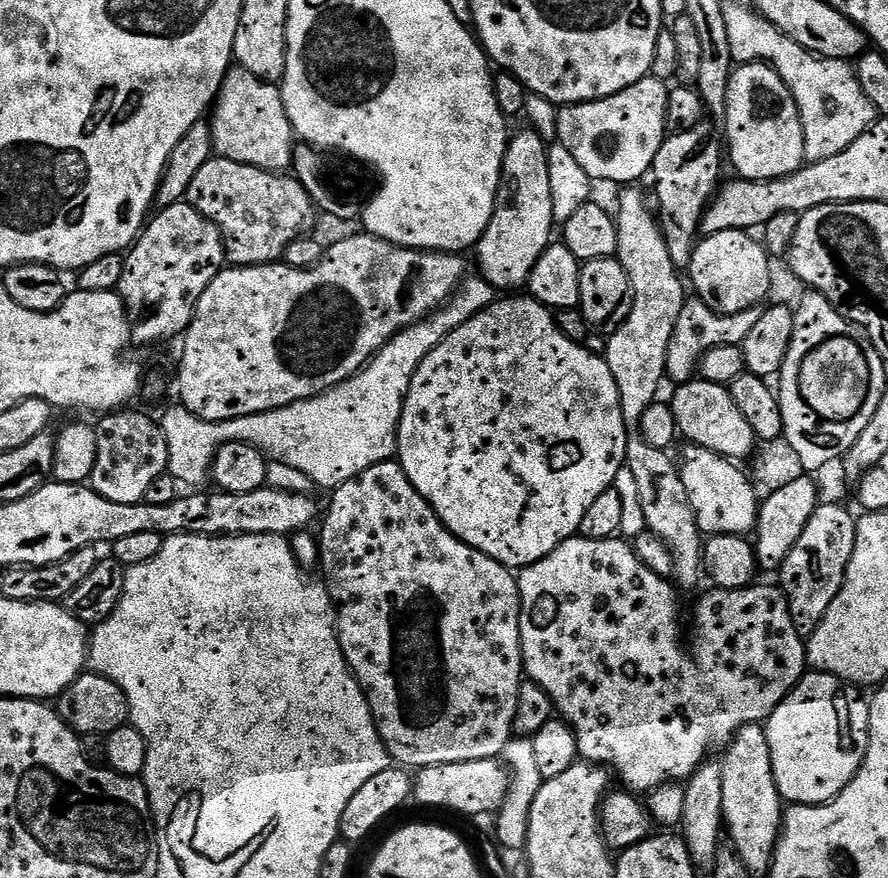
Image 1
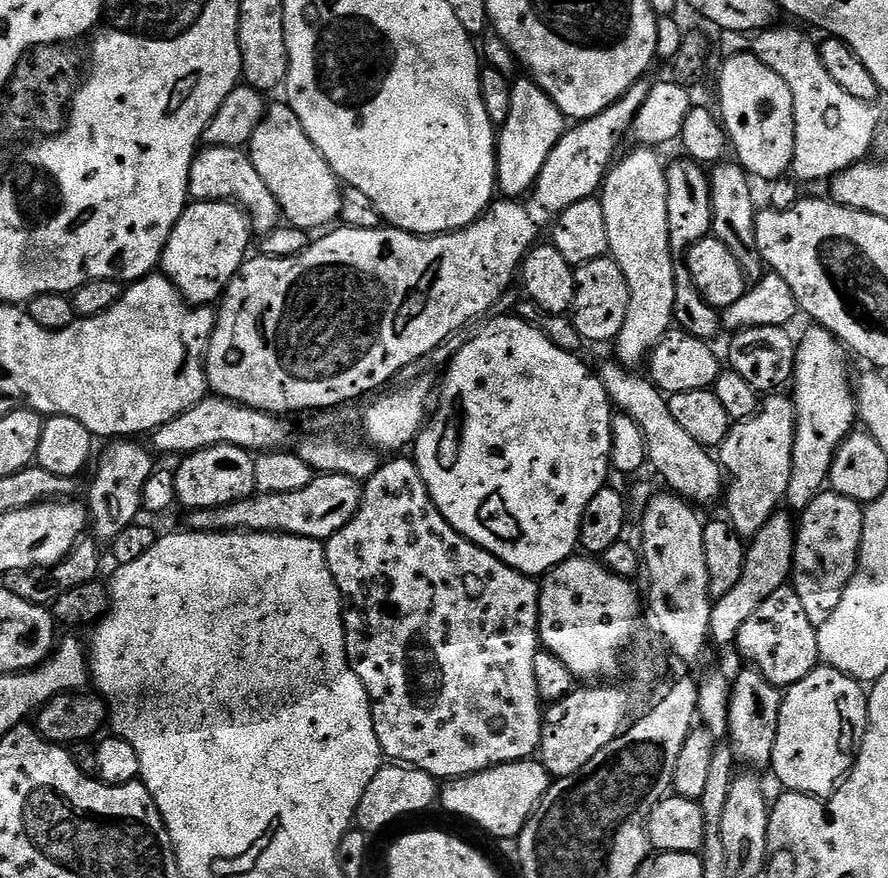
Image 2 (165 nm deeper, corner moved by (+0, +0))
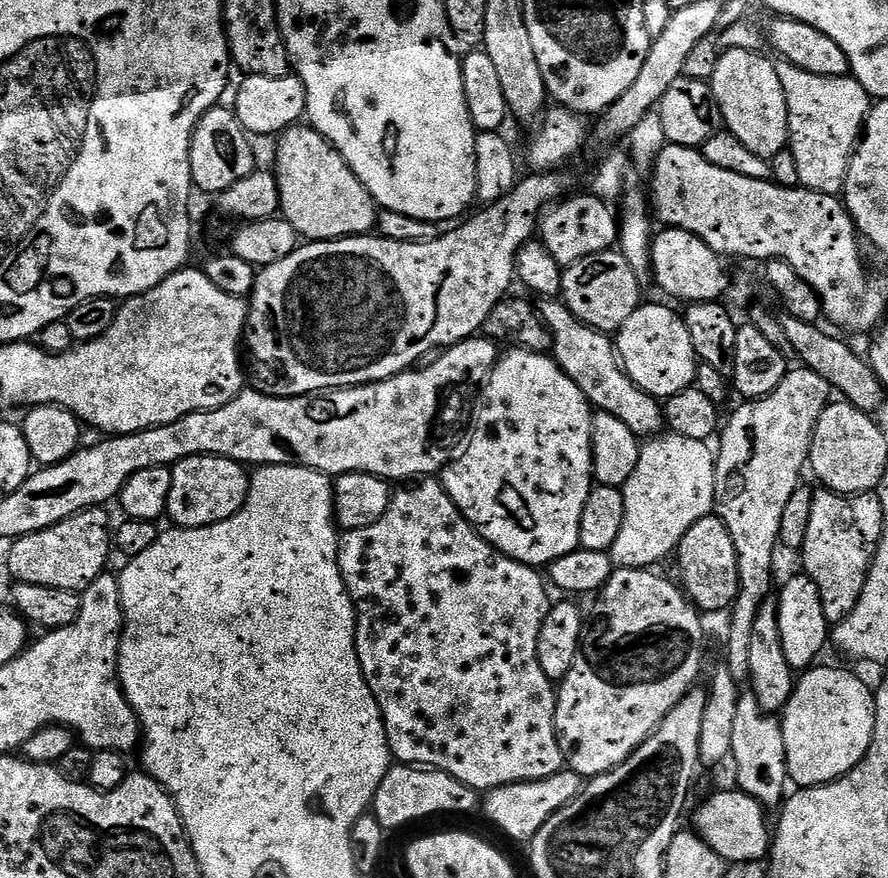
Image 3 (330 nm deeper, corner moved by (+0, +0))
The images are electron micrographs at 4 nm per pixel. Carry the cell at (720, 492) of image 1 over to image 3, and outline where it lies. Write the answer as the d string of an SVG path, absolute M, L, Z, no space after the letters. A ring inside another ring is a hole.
M548 298L541 304L544 305L538 308L540 318L552 332L551 355L560 369L582 390L593 409L614 414L614 418L626 422L626 426L630 426L630 430L634 430L638 437L655 438L661 435L665 427L661 401L646 394L624 373L613 337L607 332L588 328L581 320L576 320L559 299Z

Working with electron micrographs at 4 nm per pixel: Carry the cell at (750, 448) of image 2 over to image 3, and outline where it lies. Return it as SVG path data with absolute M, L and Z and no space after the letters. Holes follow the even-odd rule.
M798 366L789 369L782 382L762 399L743 401L725 423L720 434L720 448L716 450L715 506L714 514L719 517L734 539L735 554L738 557L739 594L730 610L730 626L726 642L724 666L736 683L748 681L750 668L751 631L758 610L769 597L772 582L772 564L779 545L782 513L790 498L801 485L802 468L807 465L809 448L812 445L814 426L821 412L831 401L832 389L829 383L816 371Z

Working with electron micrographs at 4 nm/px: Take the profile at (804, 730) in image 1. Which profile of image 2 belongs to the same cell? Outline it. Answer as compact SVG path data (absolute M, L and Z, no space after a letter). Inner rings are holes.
M818 666L806 678L802 678L802 682L793 684L791 688L784 692L784 701L782 702L782 710L778 718L778 738L774 742L774 754L770 765L771 771L776 771L776 776L780 779L781 789L789 792L801 792L803 796L815 796L817 798L827 798L836 791L838 785L843 781L844 777L852 771L852 766L856 762L856 755L860 753L860 743L866 734L866 726L868 725L868 697L865 689L859 680L852 680L846 674L842 674L838 670L827 666Z

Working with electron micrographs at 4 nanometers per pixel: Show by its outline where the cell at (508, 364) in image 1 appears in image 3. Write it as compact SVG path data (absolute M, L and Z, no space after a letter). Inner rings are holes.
M512 348L505 352L508 353L497 359L480 390L474 408L474 427L467 441L468 449L466 444L444 469L442 483L460 513L479 531L487 544L493 544L503 556L520 564L547 566L580 547L582 509L586 507L586 498L590 498L594 487L594 409L551 355L528 352L525 348Z

